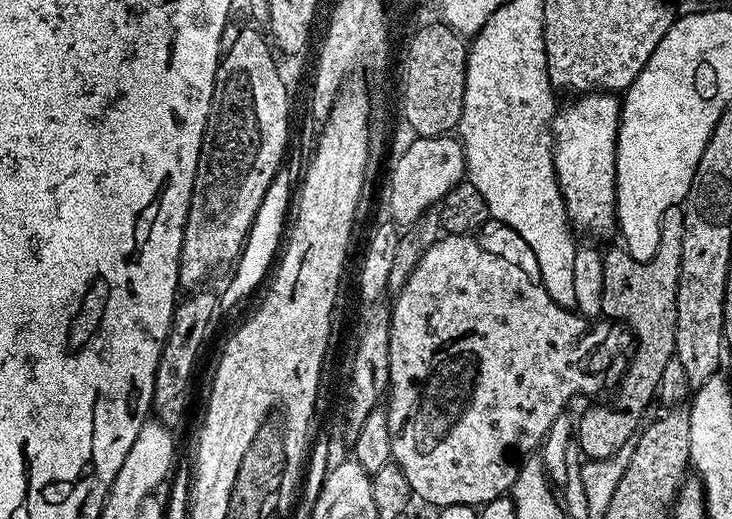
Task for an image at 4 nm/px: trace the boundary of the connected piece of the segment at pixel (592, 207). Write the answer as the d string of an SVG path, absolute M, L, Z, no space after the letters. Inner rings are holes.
M586 92L561 107L552 121L552 157L573 229L608 232L616 228L616 139L621 101L611 92Z

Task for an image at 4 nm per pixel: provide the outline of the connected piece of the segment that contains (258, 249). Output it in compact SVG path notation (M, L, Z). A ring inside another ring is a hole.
M278 174L273 178L272 184L262 198L262 206L258 210L252 228L248 232L248 240L244 243L244 249L240 251L240 255L235 261L234 269L236 268L236 273L229 278L224 293L222 291L219 293L218 304L221 309L234 307L239 300L246 299L260 283L263 285L274 261L277 259L278 249L281 247L282 237L286 232L286 217L290 212L290 201L294 196L294 184L292 188L291 178L284 175ZM284 215L286 215L285 220ZM264 275L266 275L265 280Z

